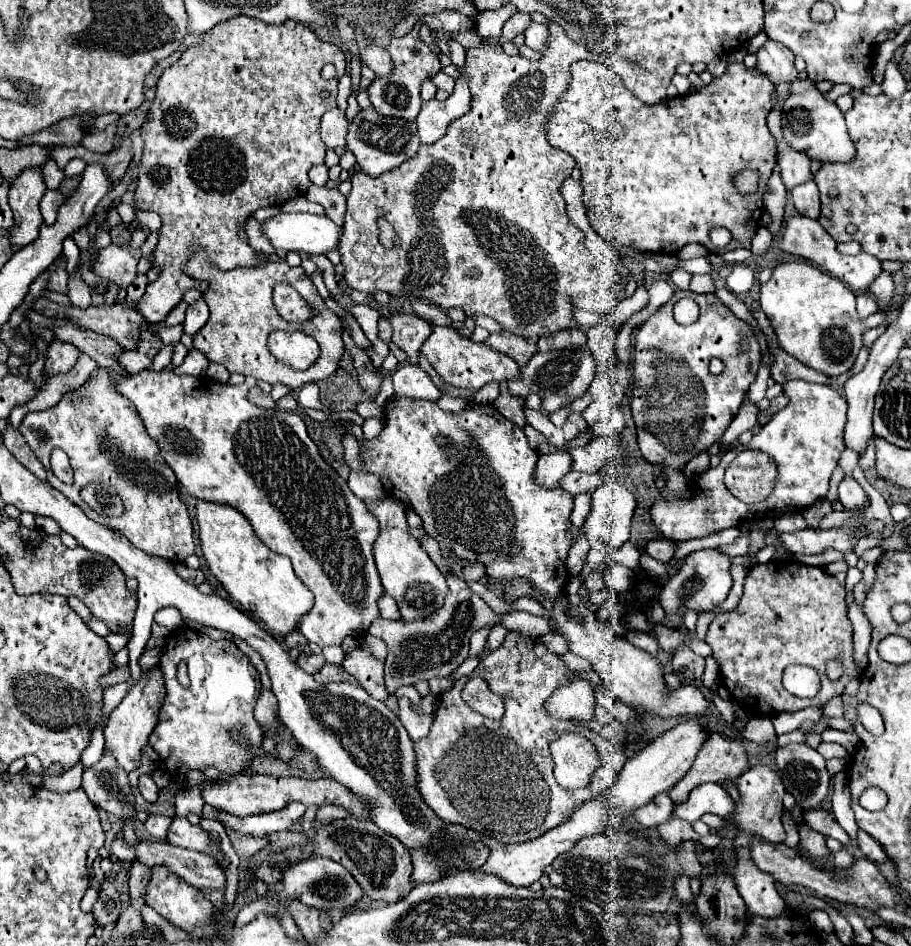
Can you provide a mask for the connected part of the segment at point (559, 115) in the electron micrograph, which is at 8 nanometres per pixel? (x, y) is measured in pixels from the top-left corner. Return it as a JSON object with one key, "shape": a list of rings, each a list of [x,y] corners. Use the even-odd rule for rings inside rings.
{"shape":[[[733,56],[727,58],[727,70],[721,78],[715,78],[713,84],[709,84],[707,88],[703,90],[697,90],[697,92],[689,92],[685,96],[675,96],[675,98],[667,98],[663,104],[655,104],[655,106],[647,106],[643,104],[635,94],[631,94],[621,78],[617,74],[613,74],[611,70],[607,70],[603,64],[599,62],[587,62],[587,60],[579,60],[571,66],[571,84],[569,84],[569,90],[563,94],[561,102],[557,104],[555,112],[549,116],[549,126],[547,126],[547,138],[549,138],[549,144],[553,144],[553,140],[557,142],[563,134],[573,134],[575,132],[575,162],[577,166],[581,168],[583,172],[583,202],[587,208],[595,208],[595,210],[607,210],[611,214],[611,228],[605,230],[605,236],[607,238],[613,238],[617,242],[621,242],[625,248],[635,248],[635,250],[641,250],[641,252],[653,252],[653,254],[677,254],[685,244],[691,244],[691,242],[697,242],[701,246],[705,246],[709,252],[713,254],[725,254],[727,250],[737,250],[737,248],[751,248],[751,240],[759,228],[759,220],[761,220],[761,214],[763,214],[763,194],[765,194],[765,186],[767,186],[767,180],[773,172],[773,166],[775,166],[775,156],[777,156],[777,150],[775,150],[775,140],[767,128],[767,114],[771,112],[773,108],[773,92],[775,92],[775,84],[771,84],[771,80],[761,74],[759,70],[749,70],[745,68],[743,62],[737,62]],[[745,168],[755,168],[759,170],[761,174],[761,182],[759,182],[759,190],[755,194],[739,194],[733,186],[733,178],[745,170]],[[715,226],[723,226],[727,228],[731,234],[733,234],[733,242],[725,248],[717,248],[711,244],[711,238],[709,238],[709,232],[711,228]]]}

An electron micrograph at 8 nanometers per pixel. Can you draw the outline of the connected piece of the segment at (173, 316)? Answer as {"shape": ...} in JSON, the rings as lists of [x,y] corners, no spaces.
{"shape":[[[183,300],[183,302],[179,302],[177,306],[169,312],[169,316],[165,318],[165,326],[177,326],[177,324],[183,324],[183,320],[185,320],[185,310],[187,310],[187,302]]]}

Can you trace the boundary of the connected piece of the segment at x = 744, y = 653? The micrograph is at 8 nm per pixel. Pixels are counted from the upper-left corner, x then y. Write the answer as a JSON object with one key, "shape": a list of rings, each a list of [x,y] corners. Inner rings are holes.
{"shape":[[[777,558],[767,564],[751,566],[745,578],[745,592],[739,600],[739,606],[713,618],[705,642],[713,648],[713,658],[719,664],[725,688],[731,692],[733,700],[753,716],[775,716],[779,712],[797,712],[809,706],[819,706],[819,702],[841,696],[845,684],[859,676],[859,668],[853,660],[853,626],[847,618],[845,586],[823,568],[805,566],[795,560]],[[829,658],[839,658],[845,664],[845,674],[837,682],[831,682],[825,674],[825,662]],[[789,664],[805,664],[817,670],[821,676],[821,690],[815,698],[797,698],[783,688],[781,676]]]}

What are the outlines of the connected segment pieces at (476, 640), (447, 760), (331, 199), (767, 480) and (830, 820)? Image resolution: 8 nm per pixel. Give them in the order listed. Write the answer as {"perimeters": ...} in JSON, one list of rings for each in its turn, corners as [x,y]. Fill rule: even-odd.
{"perimeters":[[[[485,626],[483,630],[477,630],[473,636],[471,636],[471,648],[469,648],[469,656],[477,656],[483,652],[485,644],[487,644],[487,636],[491,632],[493,626]]],[[[509,632],[507,640],[493,650],[489,656],[485,656],[477,668],[479,672],[473,672],[471,676],[483,676],[490,683],[489,688],[497,688],[497,694],[505,700],[505,714],[501,720],[485,718],[479,712],[473,712],[461,698],[461,690],[469,678],[461,678],[455,682],[455,686],[439,696],[439,712],[435,712],[435,720],[431,724],[431,732],[415,742],[415,758],[417,758],[417,786],[421,798],[427,802],[427,806],[445,822],[457,822],[471,830],[477,830],[479,834],[487,838],[499,838],[505,844],[513,842],[527,842],[537,836],[543,836],[547,830],[559,826],[559,822],[567,820],[567,814],[571,810],[583,806],[583,802],[589,802],[597,794],[603,794],[603,790],[611,790],[611,782],[619,776],[619,770],[625,764],[621,746],[613,746],[603,736],[575,726],[569,720],[557,720],[545,714],[543,702],[563,684],[577,680],[571,670],[563,664],[563,660],[549,652],[545,644],[539,638]],[[565,732],[575,732],[595,744],[595,750],[599,754],[599,766],[591,774],[589,786],[581,790],[565,790],[555,782],[553,776],[553,758],[549,752],[549,744],[559,738]]],[[[309,186],[307,194],[305,194],[311,202],[319,202],[327,216],[341,228],[343,226],[343,218],[345,218],[345,196],[337,190],[337,188],[319,188],[319,186]]],[[[759,450],[739,452],[725,472],[725,484],[741,502],[763,502],[775,484],[775,462]]],[[[819,808],[819,810],[807,810],[807,814],[803,814],[803,822],[807,826],[811,826],[813,830],[817,830],[823,836],[831,836],[835,840],[839,840],[843,846],[849,844],[849,836],[847,832],[837,824],[837,820],[833,818],[833,814],[829,814],[827,810]]]]}

